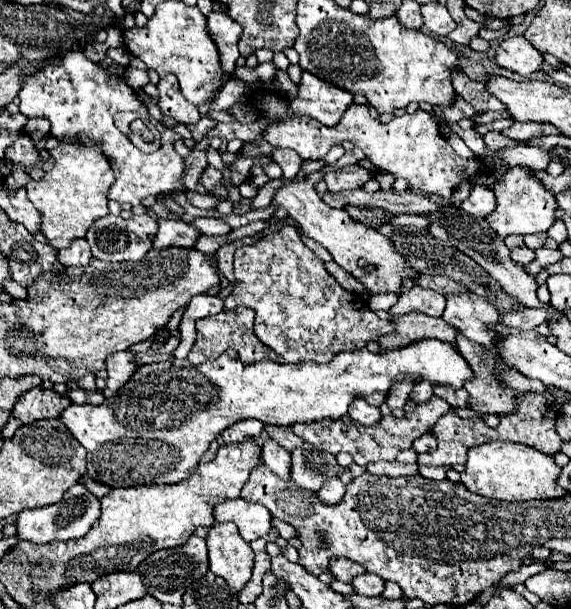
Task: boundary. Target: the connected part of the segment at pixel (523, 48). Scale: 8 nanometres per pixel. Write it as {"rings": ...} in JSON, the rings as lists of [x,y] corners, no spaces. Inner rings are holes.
{"rings":[[[523,35],[503,39],[495,53],[497,65],[507,67],[523,77],[529,77],[531,73],[539,71],[543,61],[545,61],[545,53],[541,53],[537,47],[533,47]]]}

